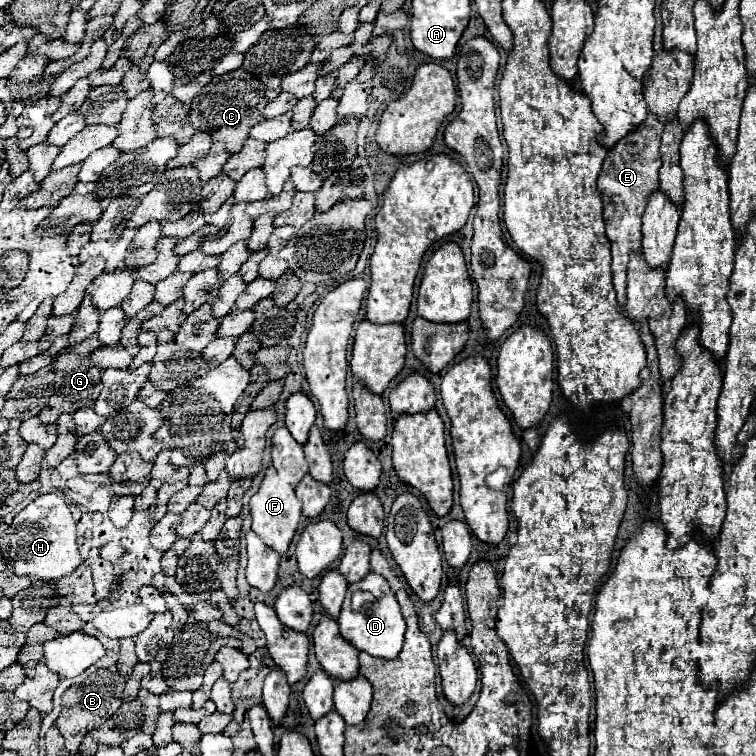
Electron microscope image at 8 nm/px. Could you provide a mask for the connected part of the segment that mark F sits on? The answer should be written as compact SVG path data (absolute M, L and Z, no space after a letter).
M273 467L267 469L259 491L249 501L249 509L253 517L253 531L263 539L267 547L277 551L279 555L285 555L301 523L301 501L295 497L293 487L281 483L281 477L277 475L277 471L273 471Z

